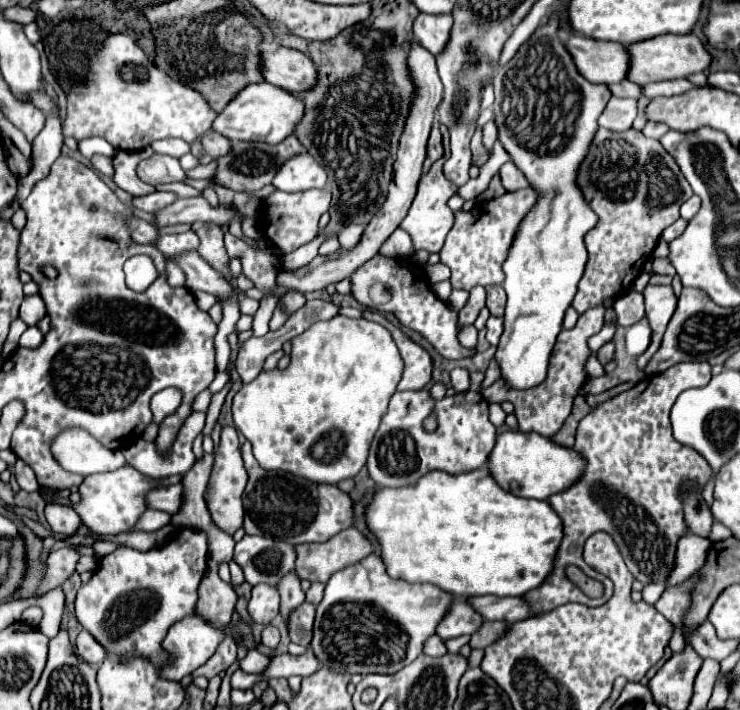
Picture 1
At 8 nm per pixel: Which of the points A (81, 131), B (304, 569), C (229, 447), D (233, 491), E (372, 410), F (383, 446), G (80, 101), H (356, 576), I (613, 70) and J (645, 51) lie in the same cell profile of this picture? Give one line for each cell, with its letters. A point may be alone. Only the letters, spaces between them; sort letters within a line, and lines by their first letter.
A G
B
C D
E
F
H
I
J

